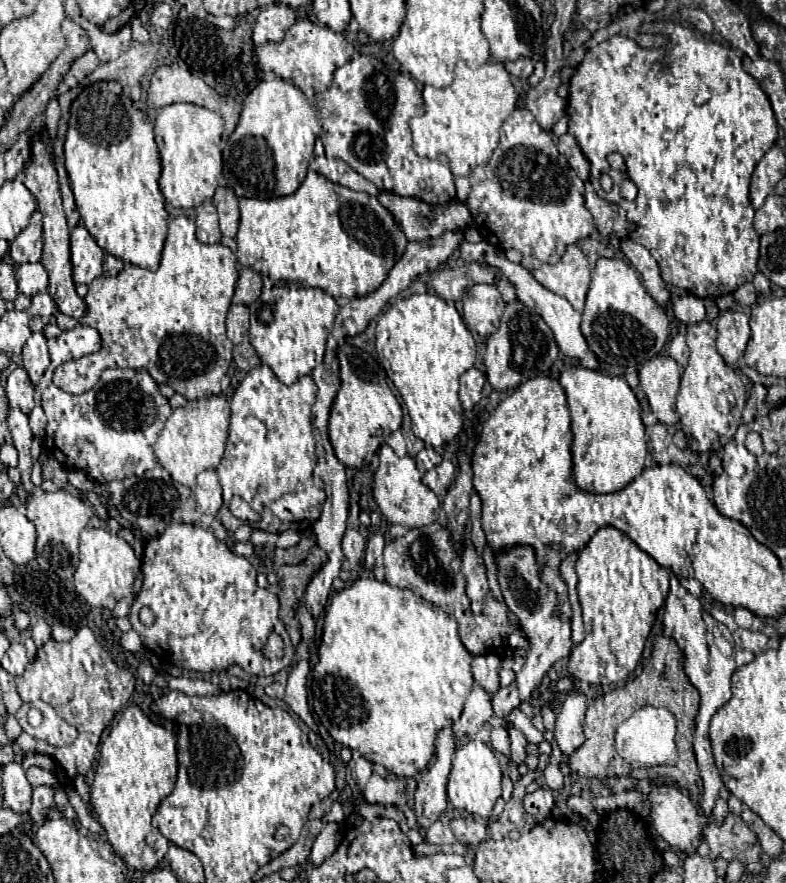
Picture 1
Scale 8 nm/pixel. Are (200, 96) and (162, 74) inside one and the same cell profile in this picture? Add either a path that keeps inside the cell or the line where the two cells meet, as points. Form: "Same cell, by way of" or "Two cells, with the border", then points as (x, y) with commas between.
Same cell, by way of (181, 84)

